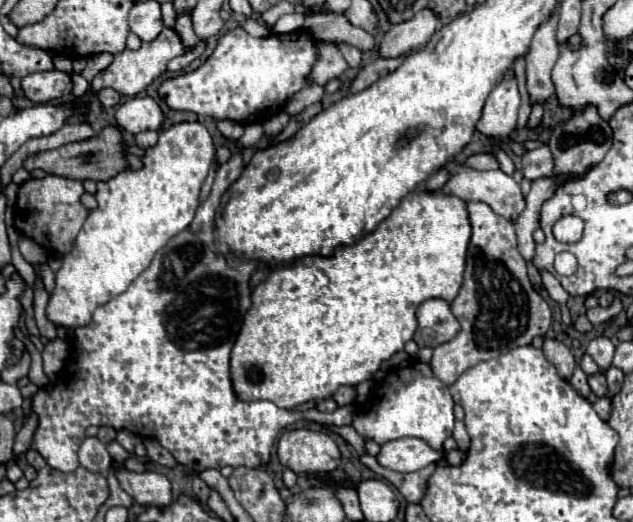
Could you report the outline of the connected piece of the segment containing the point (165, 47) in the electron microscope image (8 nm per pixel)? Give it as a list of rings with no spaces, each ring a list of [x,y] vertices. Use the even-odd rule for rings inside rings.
[[[164,27],[164,31],[150,43],[142,43],[142,47],[138,51],[130,51],[130,49],[124,49],[122,53],[118,53],[112,61],[112,65],[108,65],[104,71],[100,71],[92,83],[90,83],[90,91],[92,93],[98,93],[100,89],[114,89],[126,97],[134,97],[138,93],[142,93],[154,79],[158,79],[164,71],[166,71],[166,65],[170,59],[178,57],[178,55],[184,55],[186,53],[186,47],[182,45],[180,37],[176,35],[176,31]]]

